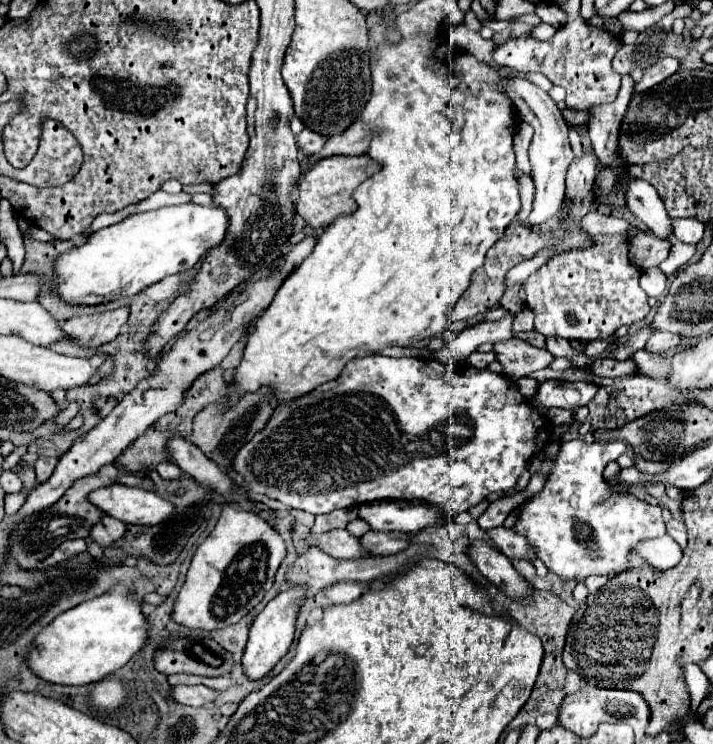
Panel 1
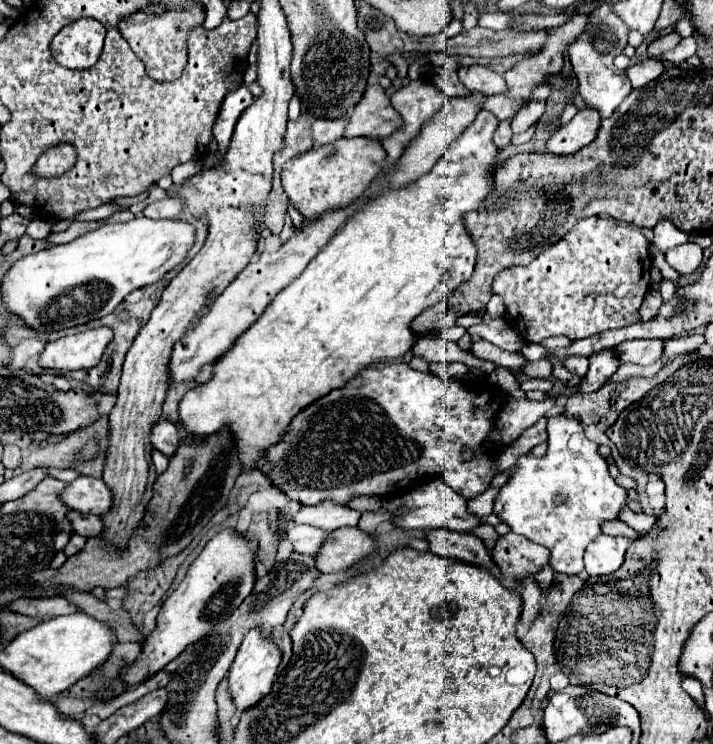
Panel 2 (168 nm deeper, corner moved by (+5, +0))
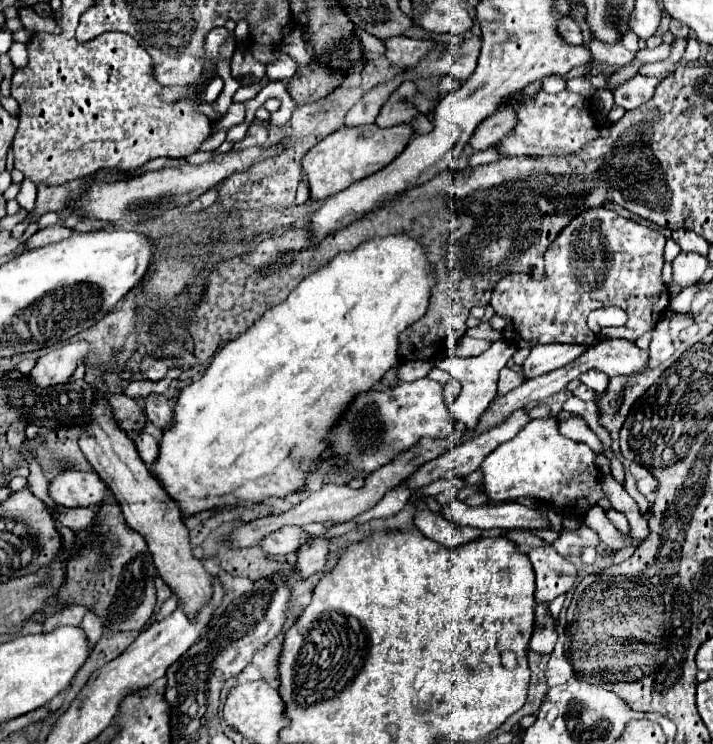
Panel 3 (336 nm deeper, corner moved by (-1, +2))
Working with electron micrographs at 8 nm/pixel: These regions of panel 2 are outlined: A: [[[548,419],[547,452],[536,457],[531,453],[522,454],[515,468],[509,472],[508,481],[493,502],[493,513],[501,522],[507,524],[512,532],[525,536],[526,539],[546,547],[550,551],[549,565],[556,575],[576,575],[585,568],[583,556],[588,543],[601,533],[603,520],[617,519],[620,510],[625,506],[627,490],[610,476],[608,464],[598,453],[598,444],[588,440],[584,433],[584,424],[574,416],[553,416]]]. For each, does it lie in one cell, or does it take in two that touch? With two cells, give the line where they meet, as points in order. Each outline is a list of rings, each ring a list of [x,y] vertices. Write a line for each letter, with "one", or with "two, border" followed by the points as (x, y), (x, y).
A: one

